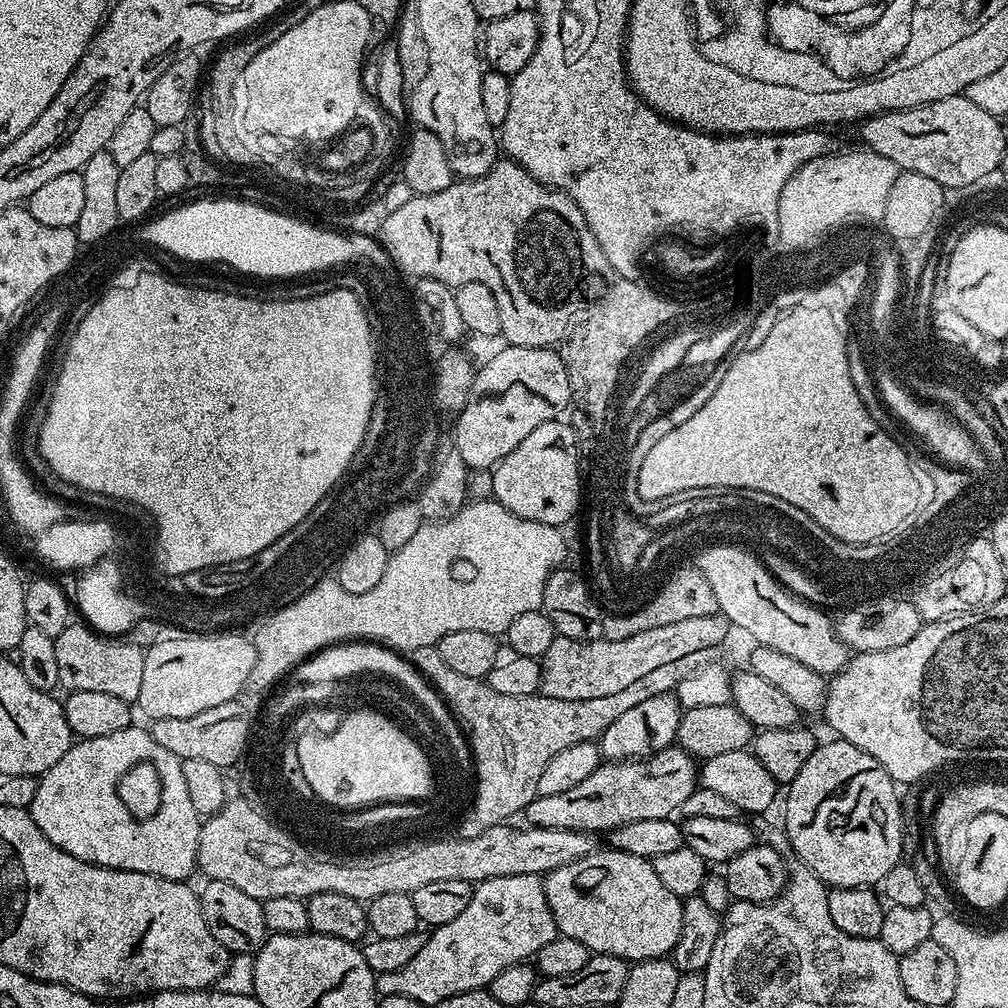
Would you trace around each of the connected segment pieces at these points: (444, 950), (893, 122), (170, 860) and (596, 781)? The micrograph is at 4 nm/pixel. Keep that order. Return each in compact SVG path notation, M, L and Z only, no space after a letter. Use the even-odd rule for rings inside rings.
M514 874L513 876L499 876L498 878L490 878L489 880L479 881L472 889L472 897L470 898L470 906L466 906L466 910L462 910L462 914L458 914L458 918L454 918L454 922L446 922L442 926L432 928L430 935L425 939L422 950L418 950L418 954L414 954L414 958L410 958L410 962L406 962L406 966L402 966L402 970L394 970L390 974L382 974L376 977L376 990L380 996L389 996L390 994L406 994L406 998L414 998L414 1002L422 1002L426 1006L434 1006L438 1002L442 1002L446 998L454 998L454 994L462 994L470 990L478 990L479 988L487 989L490 982L494 982L494 978L498 978L498 974L502 974L502 970L506 970L515 964L523 964L531 961L538 950L542 950L542 946L546 946L546 942L550 942L558 934L556 927L556 914L550 910L550 906L546 902L546 894L544 893L544 882L541 877L531 876L530 874Z
M963 94L942 98L901 112L881 112L859 125L860 140L869 152L890 158L902 172L926 174L945 190L968 188L997 171L1006 150L1004 128L994 114L974 106Z
M147 727L123 728L114 730L114 734L102 734L102 738L89 740L77 739L50 770L36 781L34 802L31 814L38 830L58 846L58 850L66 850L66 854L74 854L87 864L97 864L103 868L114 870L130 870L138 874L154 874L171 880L189 879L188 875L197 871L196 855L200 841L202 817L194 810L190 802L190 793L186 790L186 781L182 778L180 757L170 754L163 746L154 742L151 731ZM140 780L157 780L160 783L160 797L152 800L156 792L148 784L140 784ZM120 788L136 788L140 800L132 796L127 800Z
M679 746L663 748L643 760L601 762L590 778L562 790L562 794L537 794L524 807L522 820L534 828L565 828L575 832L606 834L630 822L650 818L672 818L680 812L682 802L698 786L698 760Z

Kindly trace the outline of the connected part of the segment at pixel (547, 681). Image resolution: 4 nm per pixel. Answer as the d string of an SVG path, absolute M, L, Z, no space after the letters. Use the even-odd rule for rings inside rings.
M713 614L702 618L685 618L683 622L670 622L670 626L656 626L654 630L642 630L642 634L634 634L634 638L621 640L575 640L556 635L554 642L550 642L550 650L546 650L540 660L539 695L585 700L618 694L618 690L626 690L626 686L638 682L638 678L646 678L650 670L658 670L658 666L666 666L666 662L674 662L698 650L719 649L728 632L728 621L719 614Z

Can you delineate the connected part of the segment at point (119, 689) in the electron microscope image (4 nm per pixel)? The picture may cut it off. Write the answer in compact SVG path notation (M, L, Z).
M69 622L66 630L54 637L53 644L58 662L58 685L65 693L94 690L129 702L138 698L142 690L145 649L132 645L127 638L103 635L83 622Z

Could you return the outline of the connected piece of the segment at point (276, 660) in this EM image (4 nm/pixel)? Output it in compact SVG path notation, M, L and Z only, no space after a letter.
M491 498L487 500L474 500L465 503L463 508L458 510L458 514L454 514L449 520L439 522L425 522L414 538L410 542L406 542L400 549L391 553L388 565L386 566L386 574L382 574L382 582L378 582L378 586L374 586L374 590L366 590L366 594L350 594L346 590L342 590L342 586L336 583L335 579L324 578L319 583L313 585L308 592L302 593L294 601L290 601L283 608L278 608L267 617L269 619L257 630L254 635L254 643L256 646L256 661L254 662L254 670L250 674L248 684L256 688L268 688L271 684L276 684L284 675L286 677L293 671L297 664L307 659L311 654L322 651L324 648L330 647L332 644L349 641L373 641L382 645L387 645L391 649L399 650L404 654L411 654L418 646L436 646L439 645L441 638L446 634L450 634L454 630L482 630L493 634L507 633L508 624L514 622L514 618L518 614L526 614L527 612L539 612L542 608L542 590L546 586L546 578L550 578L550 574L555 568L561 567L565 563L564 555L568 552L568 544L564 541L564 536L559 527L555 524L543 524L542 522L530 522L518 518L518 514L514 514L510 510L506 510L506 506L502 506Z

